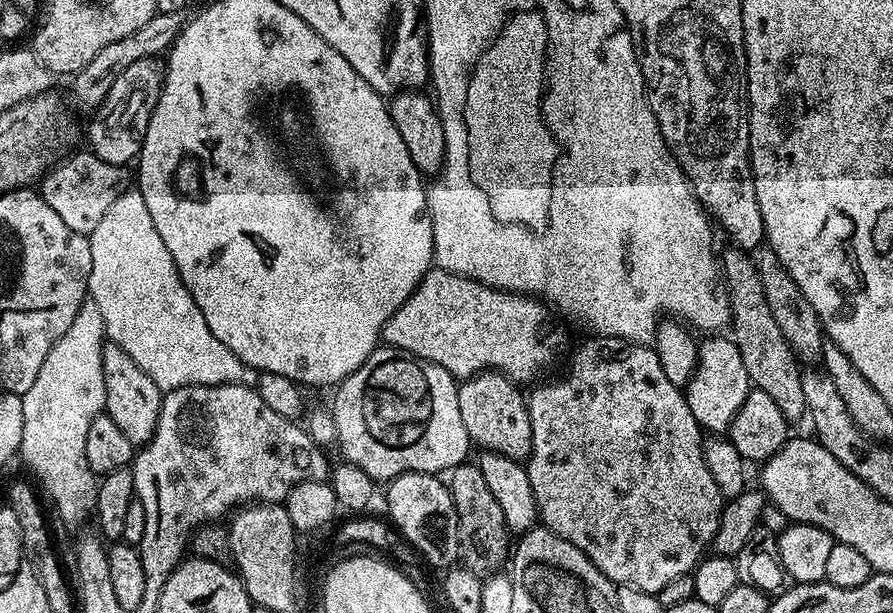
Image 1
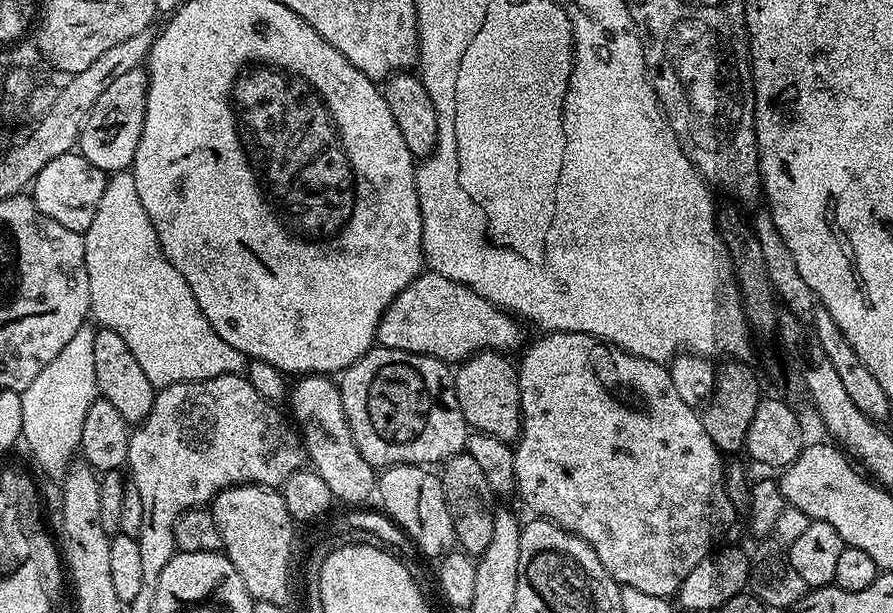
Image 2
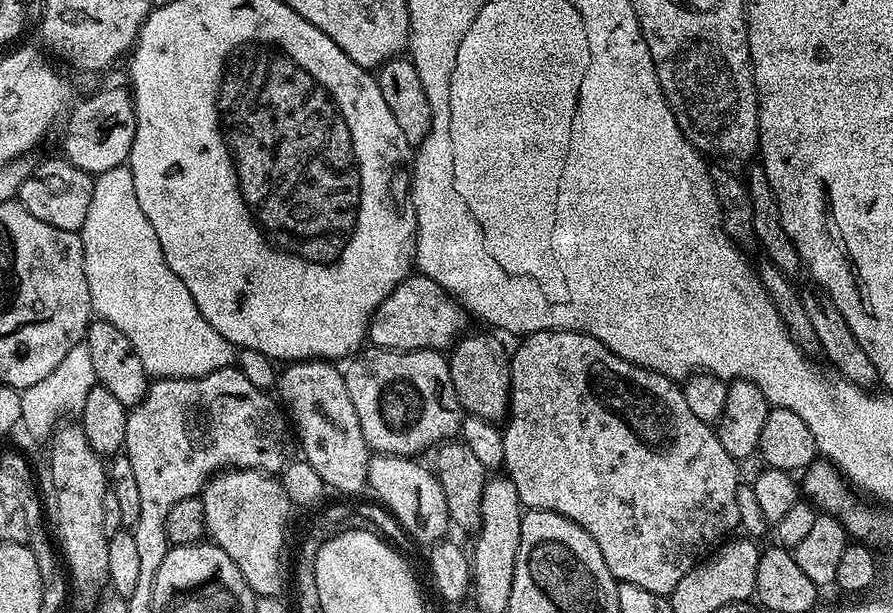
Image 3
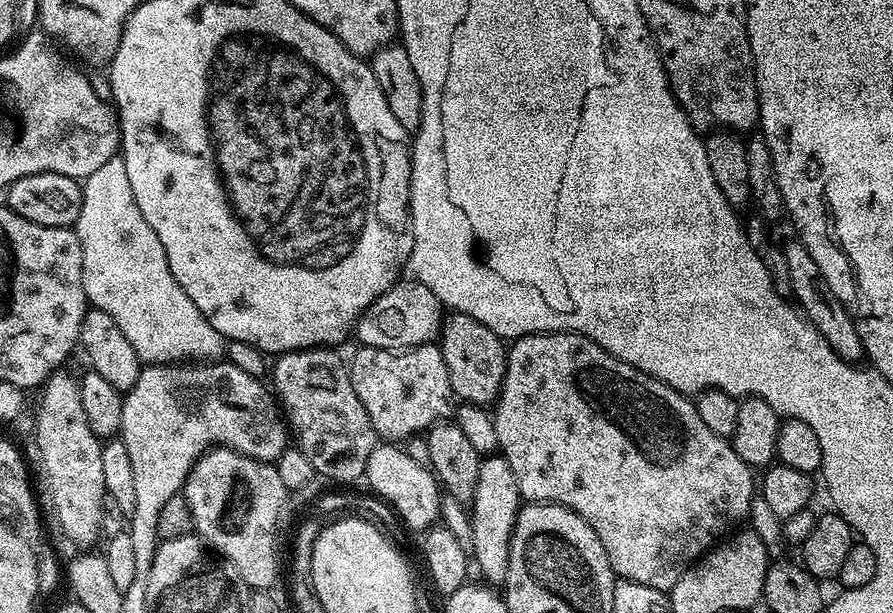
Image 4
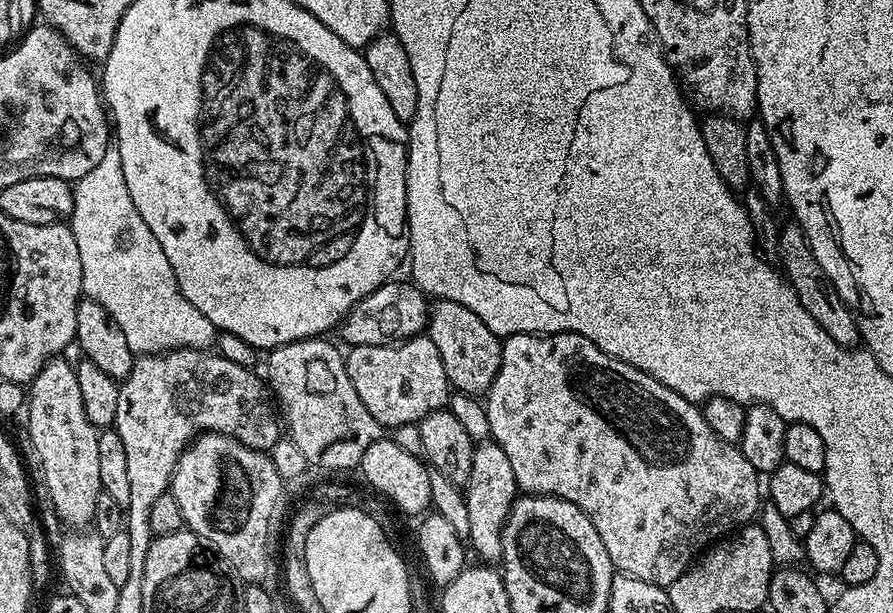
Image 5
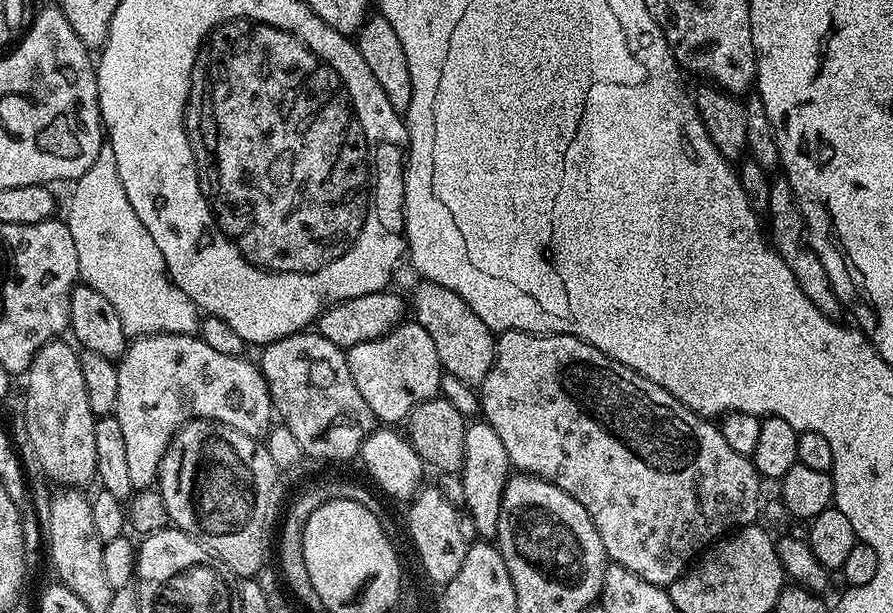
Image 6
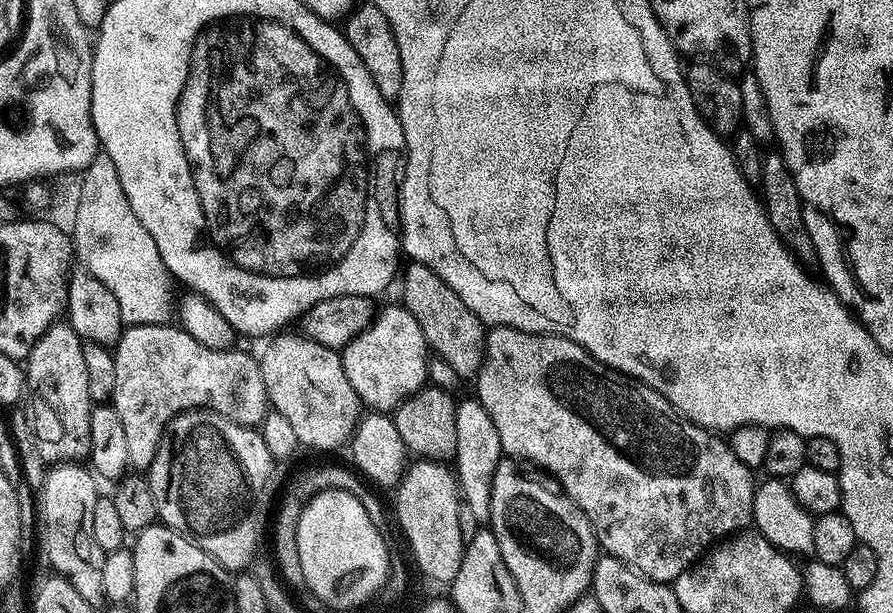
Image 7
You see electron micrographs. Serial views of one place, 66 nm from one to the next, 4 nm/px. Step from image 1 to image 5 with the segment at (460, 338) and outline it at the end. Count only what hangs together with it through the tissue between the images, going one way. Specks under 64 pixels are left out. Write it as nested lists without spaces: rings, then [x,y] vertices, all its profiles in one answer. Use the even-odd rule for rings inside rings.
[[[389,282],[374,290],[349,310],[342,321],[344,336],[352,346],[386,346],[421,335],[428,327],[430,300],[415,284]]]

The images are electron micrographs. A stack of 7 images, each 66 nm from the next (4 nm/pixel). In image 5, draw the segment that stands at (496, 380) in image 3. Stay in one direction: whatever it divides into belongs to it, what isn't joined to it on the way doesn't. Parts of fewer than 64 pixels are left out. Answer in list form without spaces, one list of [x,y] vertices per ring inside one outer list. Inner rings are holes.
[[[436,300],[431,305],[426,335],[438,346],[438,354],[442,354],[442,370],[446,370],[449,385],[467,396],[483,397],[502,362],[501,337],[495,336],[474,310],[466,310],[466,306],[449,300]]]

